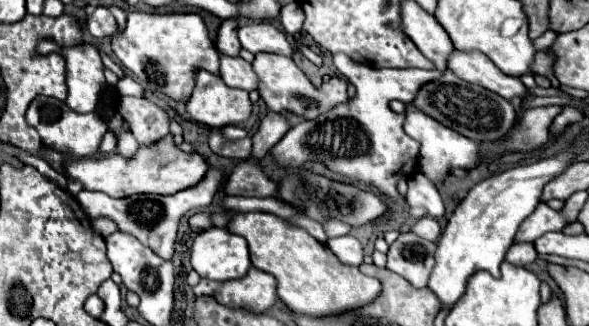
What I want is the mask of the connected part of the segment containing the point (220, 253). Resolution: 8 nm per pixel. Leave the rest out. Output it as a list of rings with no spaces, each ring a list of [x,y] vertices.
[[[210,227],[196,235],[190,261],[200,277],[214,281],[244,277],[252,265],[246,239],[230,233],[228,227]]]

